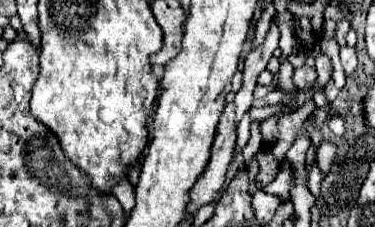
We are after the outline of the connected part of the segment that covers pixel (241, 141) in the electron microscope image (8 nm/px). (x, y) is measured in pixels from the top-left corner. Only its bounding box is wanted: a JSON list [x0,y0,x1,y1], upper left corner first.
[235,115,251,155]

